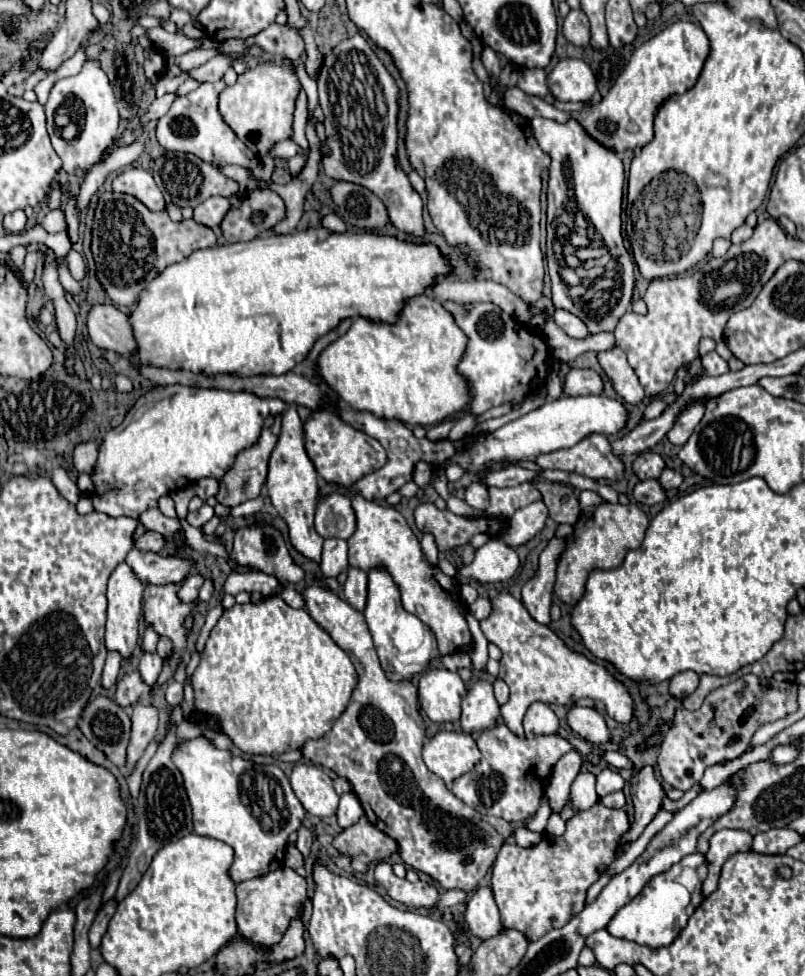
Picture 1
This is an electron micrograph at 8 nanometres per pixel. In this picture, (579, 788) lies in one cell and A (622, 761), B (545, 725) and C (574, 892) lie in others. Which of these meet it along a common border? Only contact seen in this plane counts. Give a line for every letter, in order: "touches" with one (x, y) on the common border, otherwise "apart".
A: apart
B: apart
C: touches (589, 808)

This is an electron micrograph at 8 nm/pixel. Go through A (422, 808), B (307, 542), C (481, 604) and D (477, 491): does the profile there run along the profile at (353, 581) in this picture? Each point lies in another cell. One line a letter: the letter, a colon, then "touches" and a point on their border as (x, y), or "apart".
A: touches (351, 604)
B: apart
C: apart
D: apart

